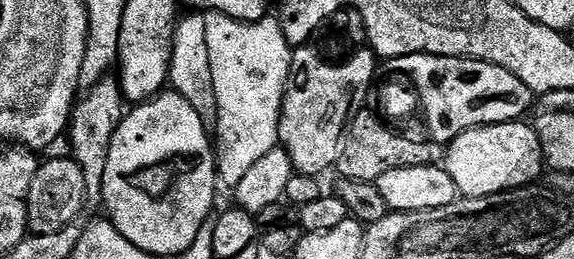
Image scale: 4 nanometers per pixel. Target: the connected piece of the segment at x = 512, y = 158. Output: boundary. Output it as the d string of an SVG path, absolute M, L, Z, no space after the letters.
M520 120L478 126L476 130L457 135L449 143L445 150L445 169L453 176L455 189L462 197L489 197L540 181L545 170L541 140L534 125L525 123Z

